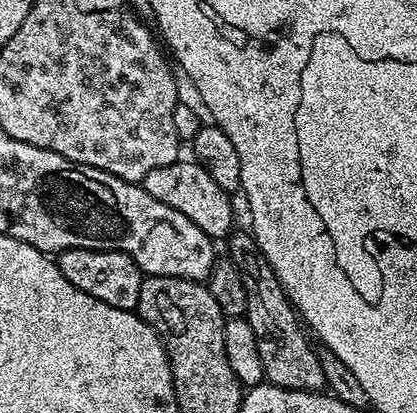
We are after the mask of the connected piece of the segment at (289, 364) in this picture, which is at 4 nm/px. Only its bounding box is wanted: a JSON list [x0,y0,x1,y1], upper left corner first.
[225,231,325,393]

